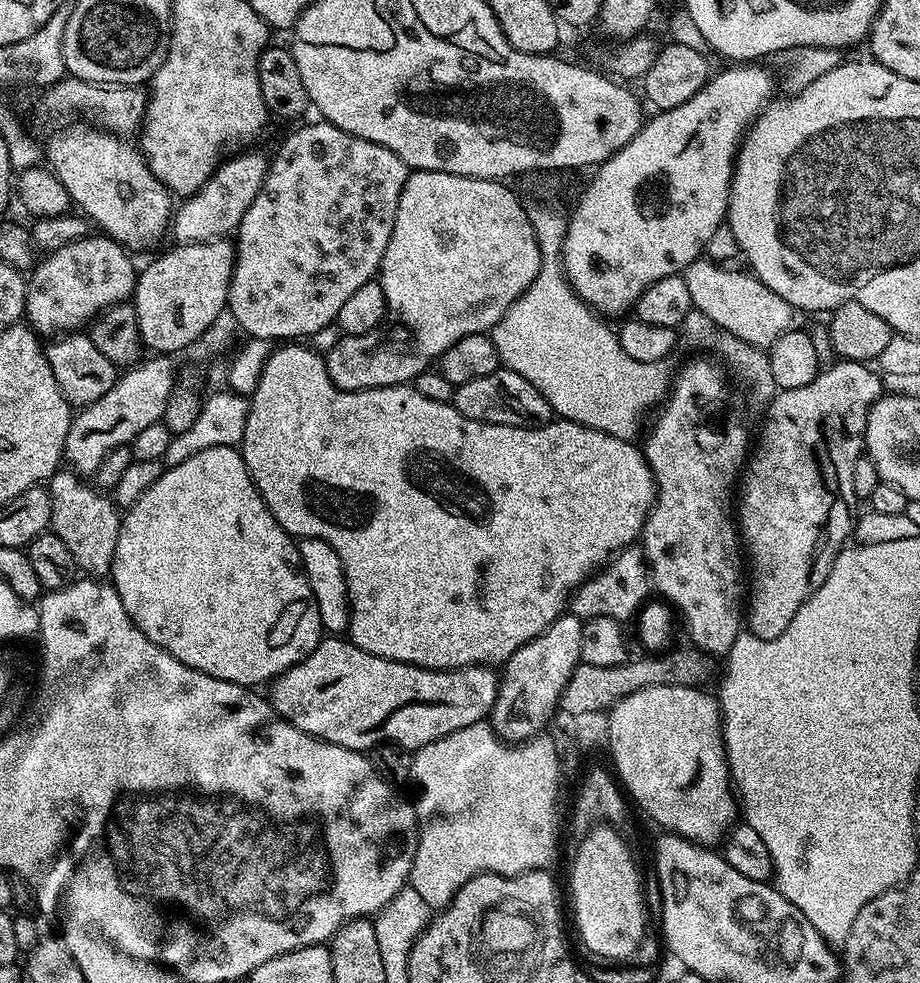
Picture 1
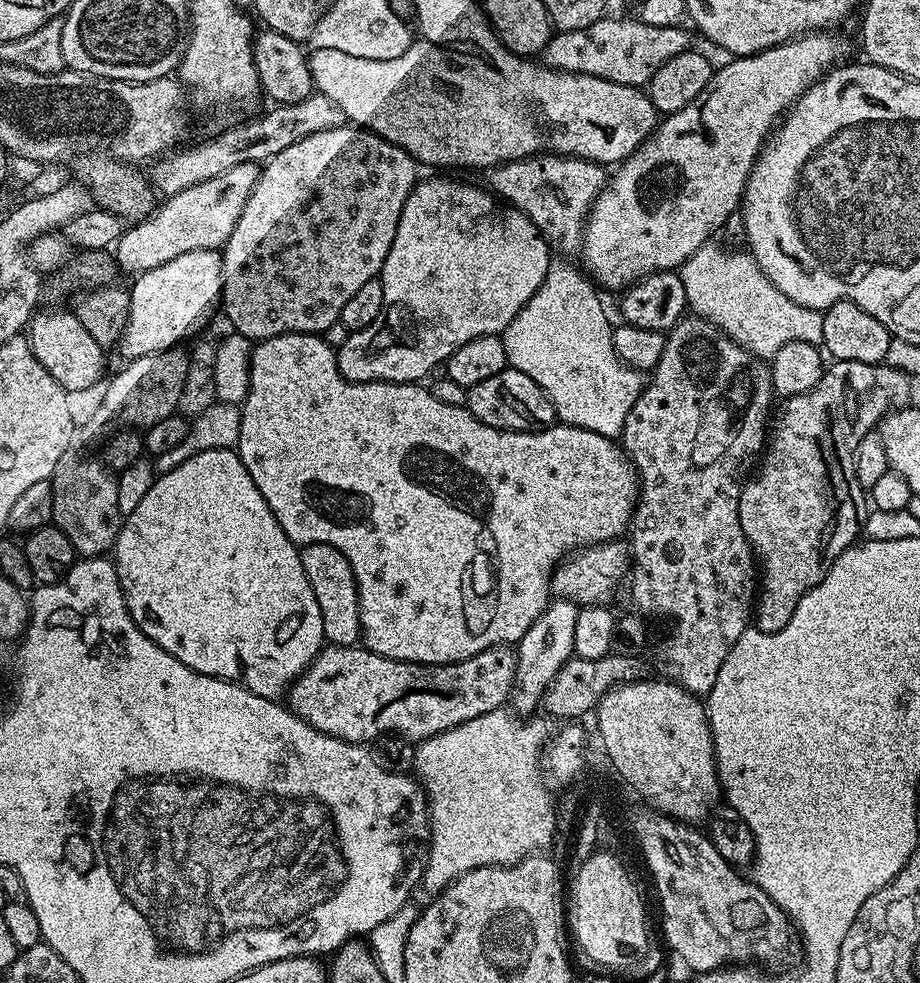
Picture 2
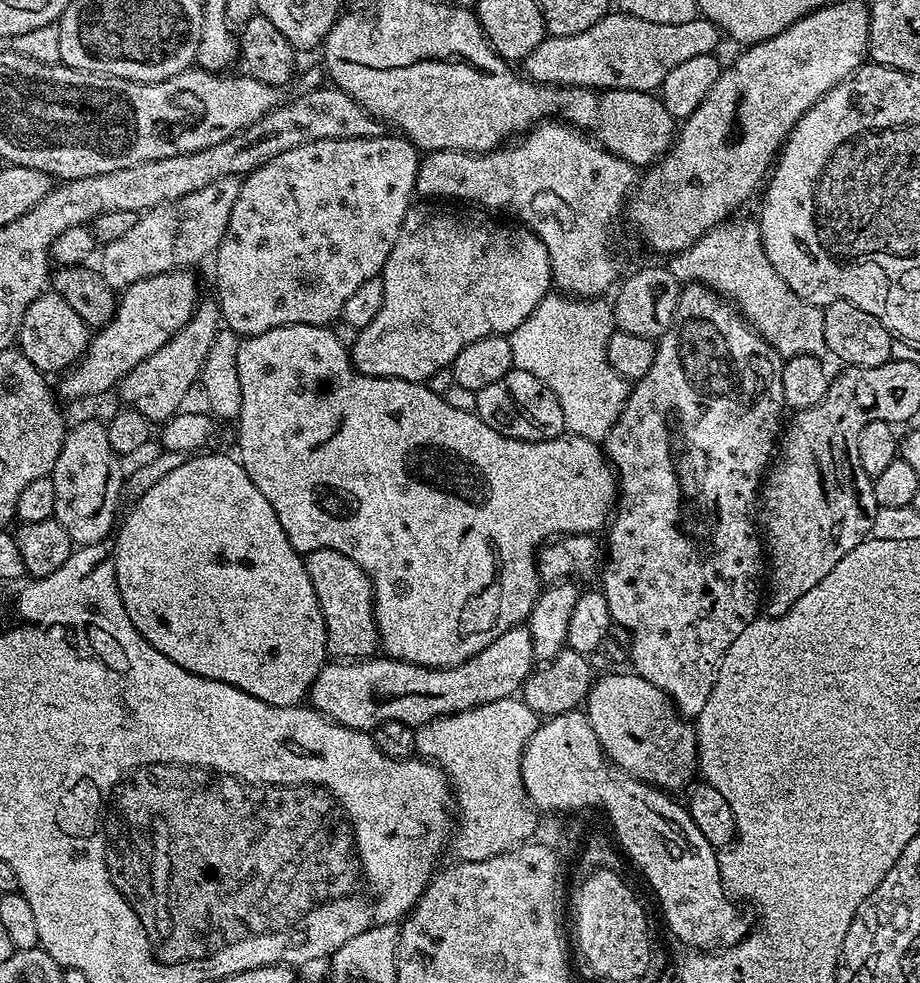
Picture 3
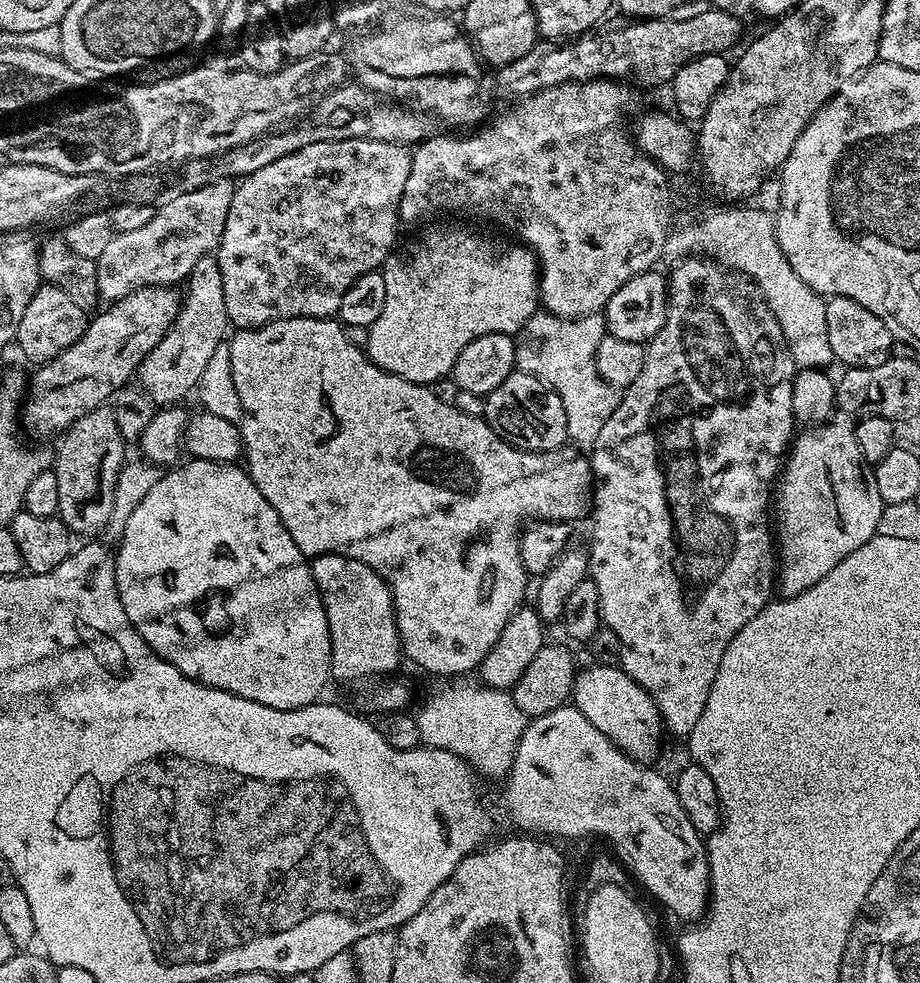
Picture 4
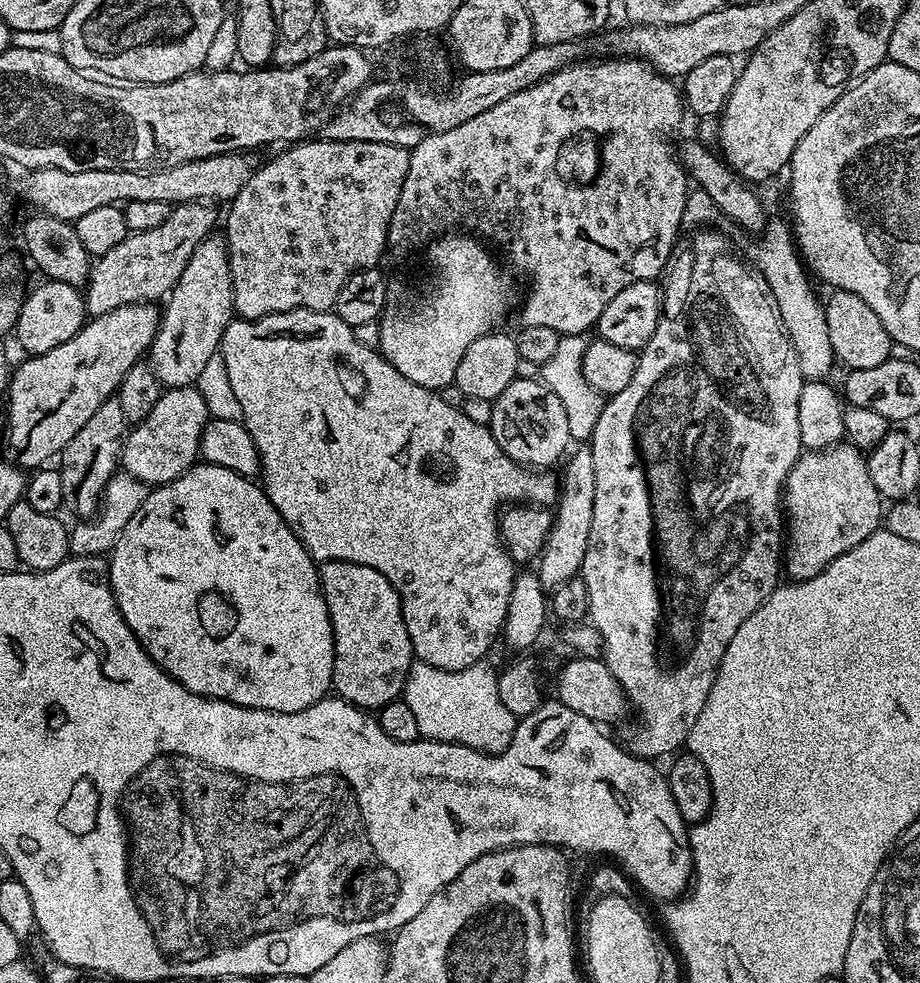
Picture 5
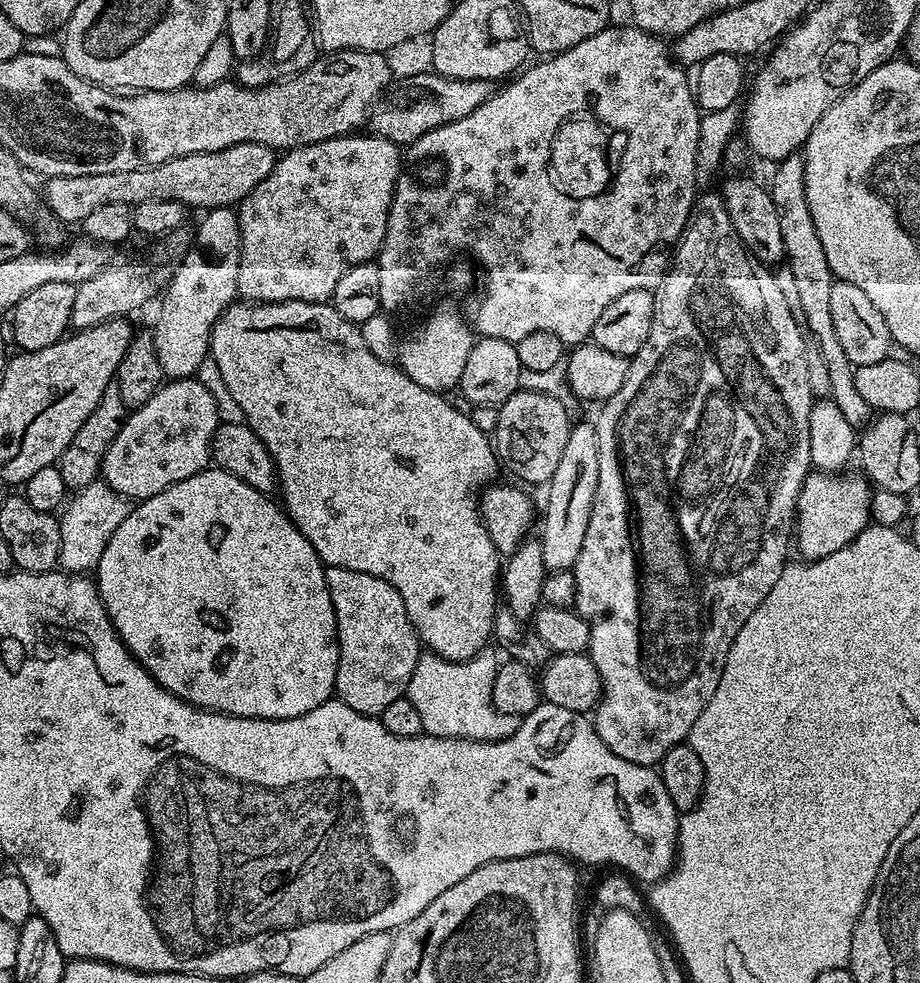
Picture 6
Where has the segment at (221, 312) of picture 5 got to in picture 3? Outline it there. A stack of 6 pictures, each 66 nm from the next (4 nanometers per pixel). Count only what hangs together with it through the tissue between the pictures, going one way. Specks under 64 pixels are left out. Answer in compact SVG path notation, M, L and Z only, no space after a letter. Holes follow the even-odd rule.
M201 299L196 305L190 322L162 346L162 350L154 350L150 358L138 362L130 374L126 374L118 385L121 401L126 402L127 407L138 410L153 422L169 420L177 412L185 407L184 399L192 387L197 387L201 379L203 364L210 353L211 344L222 328L220 318L220 306L215 299Z

